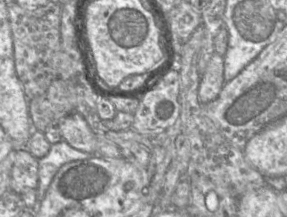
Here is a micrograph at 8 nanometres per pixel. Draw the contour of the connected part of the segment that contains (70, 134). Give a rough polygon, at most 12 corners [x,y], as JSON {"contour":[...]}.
{"contour":[[81,114],[58,122],[72,148],[96,154],[96,135]]}

